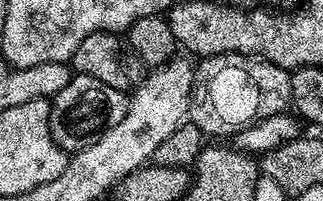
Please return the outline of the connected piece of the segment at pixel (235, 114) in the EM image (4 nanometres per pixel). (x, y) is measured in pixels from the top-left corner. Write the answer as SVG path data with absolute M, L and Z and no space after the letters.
M219 53L203 58L192 75L192 102L188 104L191 124L203 129L205 134L235 134L254 121L261 121L275 113L285 112L292 105L292 73L278 67L267 56L254 57L246 53Z

